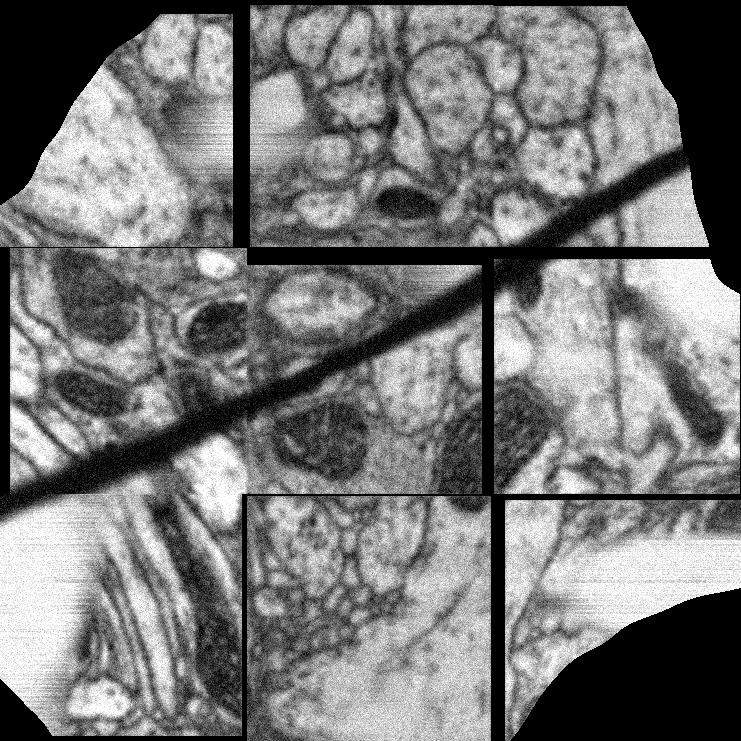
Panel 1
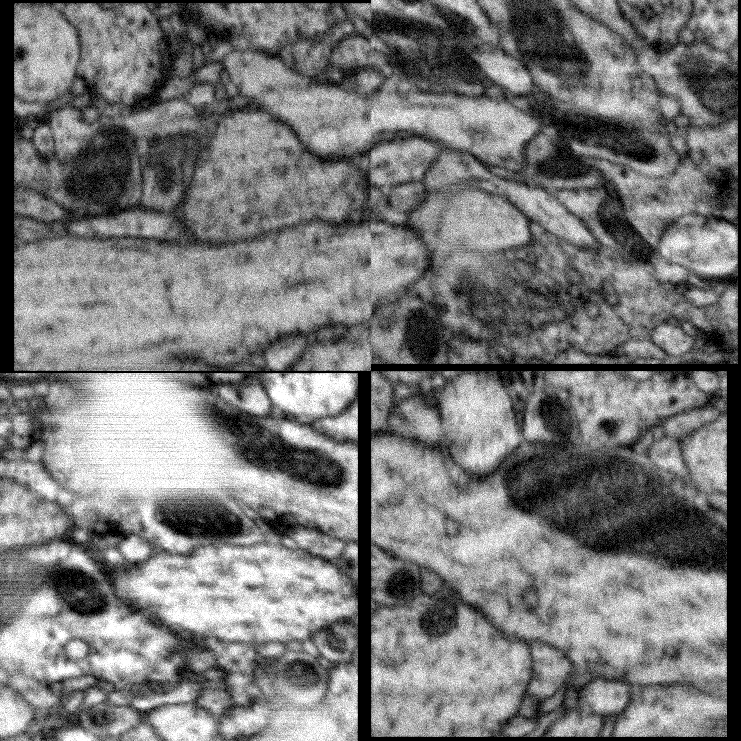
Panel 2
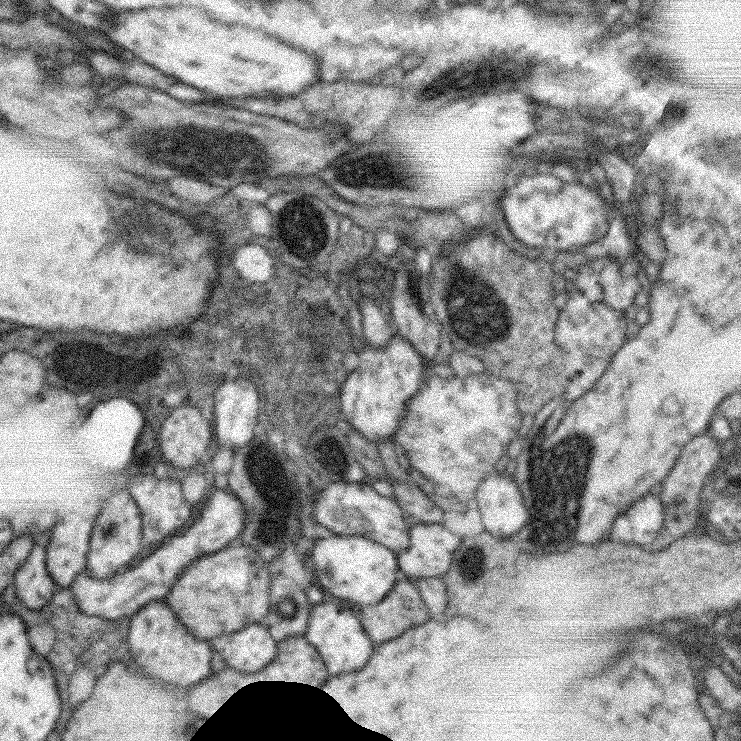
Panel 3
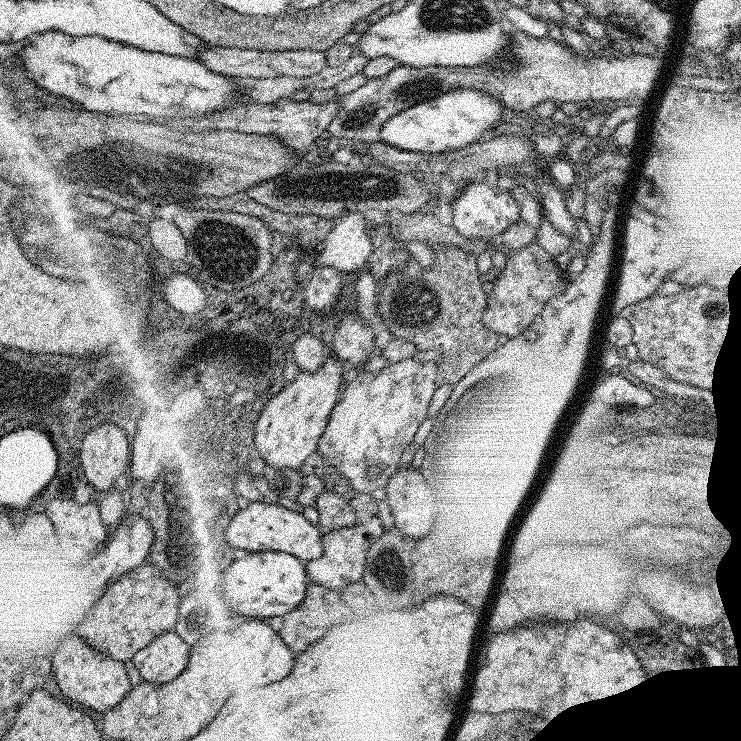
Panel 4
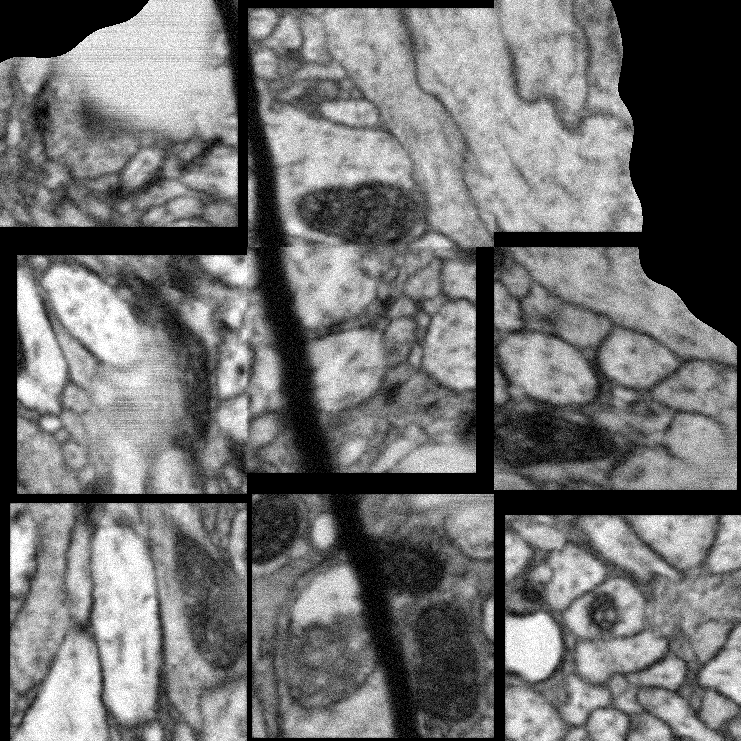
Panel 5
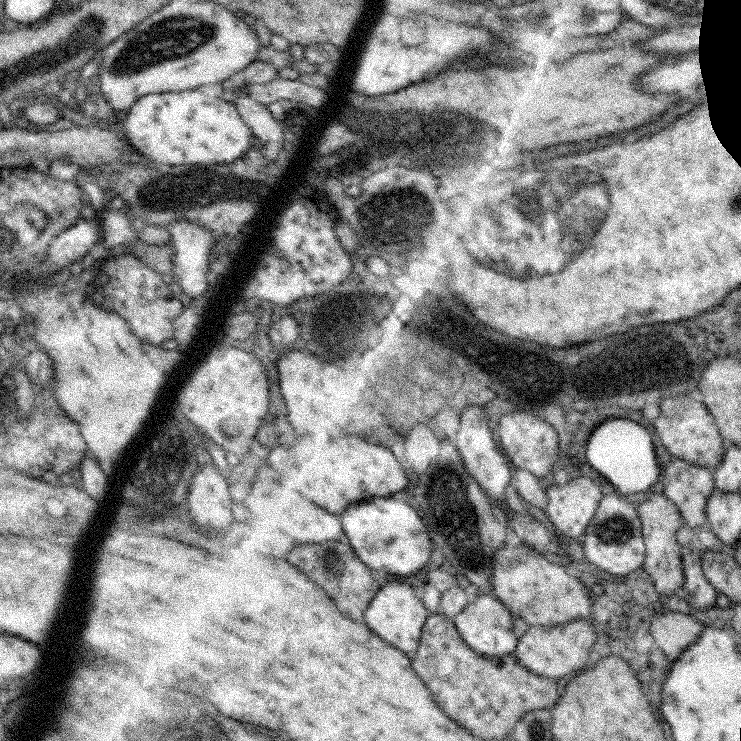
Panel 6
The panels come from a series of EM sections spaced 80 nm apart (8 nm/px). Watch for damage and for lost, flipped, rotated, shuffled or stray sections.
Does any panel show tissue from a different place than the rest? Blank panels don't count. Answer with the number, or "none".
2

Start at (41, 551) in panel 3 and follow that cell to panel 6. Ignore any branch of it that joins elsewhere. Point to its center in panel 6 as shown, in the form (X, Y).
(698, 593)

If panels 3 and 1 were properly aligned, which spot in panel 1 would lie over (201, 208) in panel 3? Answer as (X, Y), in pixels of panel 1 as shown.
(153, 275)

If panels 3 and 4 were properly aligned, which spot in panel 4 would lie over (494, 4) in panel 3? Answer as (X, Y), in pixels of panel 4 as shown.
(394, 13)

